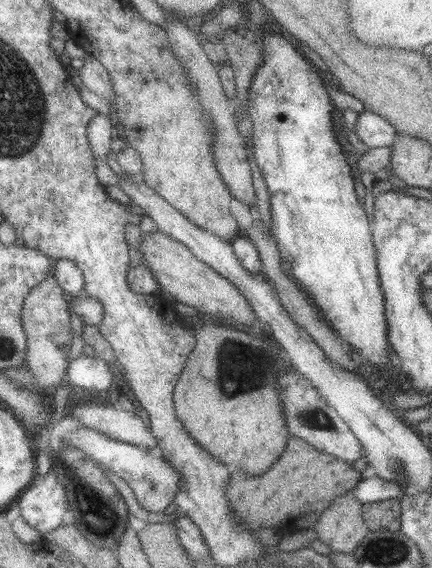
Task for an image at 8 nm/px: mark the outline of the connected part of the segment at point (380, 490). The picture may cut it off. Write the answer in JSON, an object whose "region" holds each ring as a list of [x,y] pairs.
{"region":[[[366,474],[355,488],[356,499],[363,504],[375,503],[391,498],[400,498],[406,486],[399,486],[397,481],[388,481],[379,475]]]}

